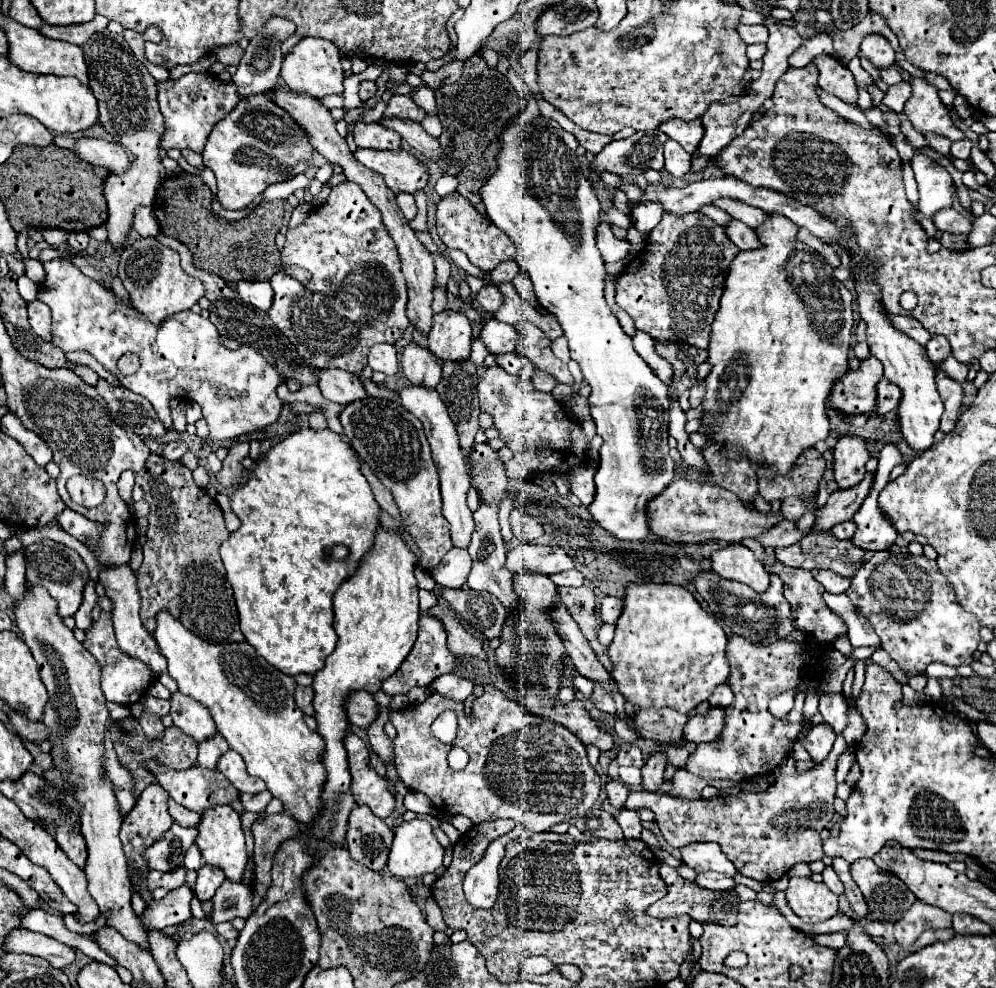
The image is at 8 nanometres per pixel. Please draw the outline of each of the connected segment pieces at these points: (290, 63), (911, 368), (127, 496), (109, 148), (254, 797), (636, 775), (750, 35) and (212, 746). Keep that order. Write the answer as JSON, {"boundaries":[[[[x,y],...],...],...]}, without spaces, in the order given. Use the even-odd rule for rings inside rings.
{"boundaries":[[[[301,38],[299,44],[291,48],[289,54],[283,56],[281,78],[291,90],[309,92],[315,98],[323,98],[327,94],[341,94],[343,92],[343,68],[341,68],[341,52],[335,44],[323,38]]],[[[863,262],[861,264],[863,274],[855,278],[859,314],[867,324],[867,344],[871,348],[871,354],[877,360],[881,360],[885,368],[883,376],[901,388],[901,400],[897,410],[899,410],[899,422],[901,422],[901,432],[905,440],[913,450],[923,452],[933,444],[935,432],[939,430],[939,420],[943,414],[943,402],[935,386],[935,366],[927,358],[927,352],[923,352],[923,346],[919,342],[895,330],[893,324],[881,314],[881,292],[879,292],[879,286],[869,278],[873,268],[875,264]]],[[[127,470],[127,472],[121,474],[121,478],[119,478],[119,482],[117,482],[117,488],[119,488],[121,498],[123,498],[127,504],[131,504],[131,502],[133,502],[133,498],[131,498],[131,492],[133,492],[133,472],[131,472],[131,470]]],[[[79,138],[75,144],[75,152],[81,160],[87,160],[95,166],[103,166],[113,174],[125,174],[131,166],[127,158],[127,150],[121,144],[97,138]]],[[[259,792],[259,794],[241,794],[241,802],[245,806],[245,810],[249,812],[263,812],[267,808],[267,804],[271,802],[271,792]]],[[[619,768],[619,780],[627,786],[639,786],[641,784],[641,772],[637,768]]],[[[739,24],[739,36],[743,36],[743,42],[745,44],[759,44],[759,42],[765,42],[767,40],[769,30],[763,24],[757,24],[757,26]]],[[[215,734],[211,740],[205,740],[203,744],[199,744],[197,764],[199,764],[201,768],[215,770],[219,758],[221,758],[227,750],[229,750],[229,746],[227,746],[227,742],[223,740],[223,736],[221,736],[221,734]]]]}

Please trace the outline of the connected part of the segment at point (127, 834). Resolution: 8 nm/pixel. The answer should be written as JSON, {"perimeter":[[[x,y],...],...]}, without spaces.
{"perimeter":[[[151,782],[143,794],[139,796],[137,804],[133,806],[131,812],[125,814],[123,824],[121,824],[121,842],[123,842],[123,850],[129,858],[129,872],[147,872],[149,868],[143,868],[143,864],[139,864],[139,852],[143,852],[143,848],[149,848],[155,840],[161,838],[163,832],[167,832],[173,826],[173,816],[167,810],[167,800],[169,800],[169,792],[159,784],[159,782]]]}

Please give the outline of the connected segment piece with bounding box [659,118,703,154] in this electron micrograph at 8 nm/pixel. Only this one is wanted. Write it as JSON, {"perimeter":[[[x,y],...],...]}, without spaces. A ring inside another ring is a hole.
{"perimeter":[[[671,118],[667,122],[663,122],[659,126],[661,132],[665,132],[669,138],[677,140],[689,154],[695,152],[695,148],[699,146],[699,140],[703,138],[703,126],[701,120],[693,120],[693,122],[683,122],[679,118]]]}

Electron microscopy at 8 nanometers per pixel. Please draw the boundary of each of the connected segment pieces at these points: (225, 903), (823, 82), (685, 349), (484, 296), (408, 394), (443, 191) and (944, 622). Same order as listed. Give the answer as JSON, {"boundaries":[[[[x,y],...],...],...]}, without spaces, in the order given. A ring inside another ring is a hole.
{"boundaries":[[[[225,880],[223,886],[213,896],[213,910],[211,910],[213,924],[233,920],[235,916],[247,918],[251,912],[253,912],[251,886],[243,882],[231,884],[229,880]]],[[[817,56],[813,60],[819,68],[819,86],[837,98],[841,98],[847,104],[857,102],[857,86],[855,86],[855,76],[847,70],[845,64],[841,64],[833,56]]],[[[655,340],[655,352],[667,358],[673,366],[673,378],[669,386],[673,390],[671,398],[675,402],[683,392],[695,386],[697,366],[707,360],[707,352],[685,342],[657,342],[657,340]]],[[[489,284],[489,286],[483,286],[483,288],[477,292],[475,300],[477,300],[487,312],[497,312],[497,310],[501,308],[501,304],[503,304],[503,294],[499,292],[499,288],[497,288],[495,284]]],[[[411,384],[407,388],[403,388],[399,392],[401,396],[401,404],[405,410],[409,410],[413,416],[417,416],[423,422],[423,430],[425,436],[431,444],[433,450],[433,460],[441,478],[441,496],[443,496],[443,516],[447,518],[447,522],[451,524],[451,540],[455,546],[459,548],[467,548],[469,546],[469,538],[473,532],[473,518],[471,518],[471,510],[465,502],[467,498],[467,490],[471,488],[471,476],[467,470],[467,464],[463,460],[459,442],[457,442],[457,432],[455,432],[455,424],[451,422],[449,414],[447,414],[447,406],[443,404],[443,400],[439,398],[439,392],[435,388],[425,388],[425,386],[417,386]]],[[[443,174],[443,176],[437,180],[437,184],[435,184],[435,192],[437,192],[441,198],[453,194],[455,188],[457,188],[457,178],[455,178],[455,176],[449,176],[449,174]]],[[[889,550],[875,552],[861,570],[851,578],[851,586],[847,590],[847,596],[855,602],[857,610],[865,614],[867,622],[875,628],[877,636],[881,638],[881,648],[889,652],[889,656],[905,670],[905,672],[923,672],[927,664],[931,662],[945,662],[951,666],[971,664],[973,652],[979,648],[979,622],[975,616],[969,616],[959,608],[955,594],[951,592],[951,586],[947,580],[943,580],[943,574],[939,572],[935,560],[927,560],[925,556],[913,556],[913,554],[893,554]]]]}

